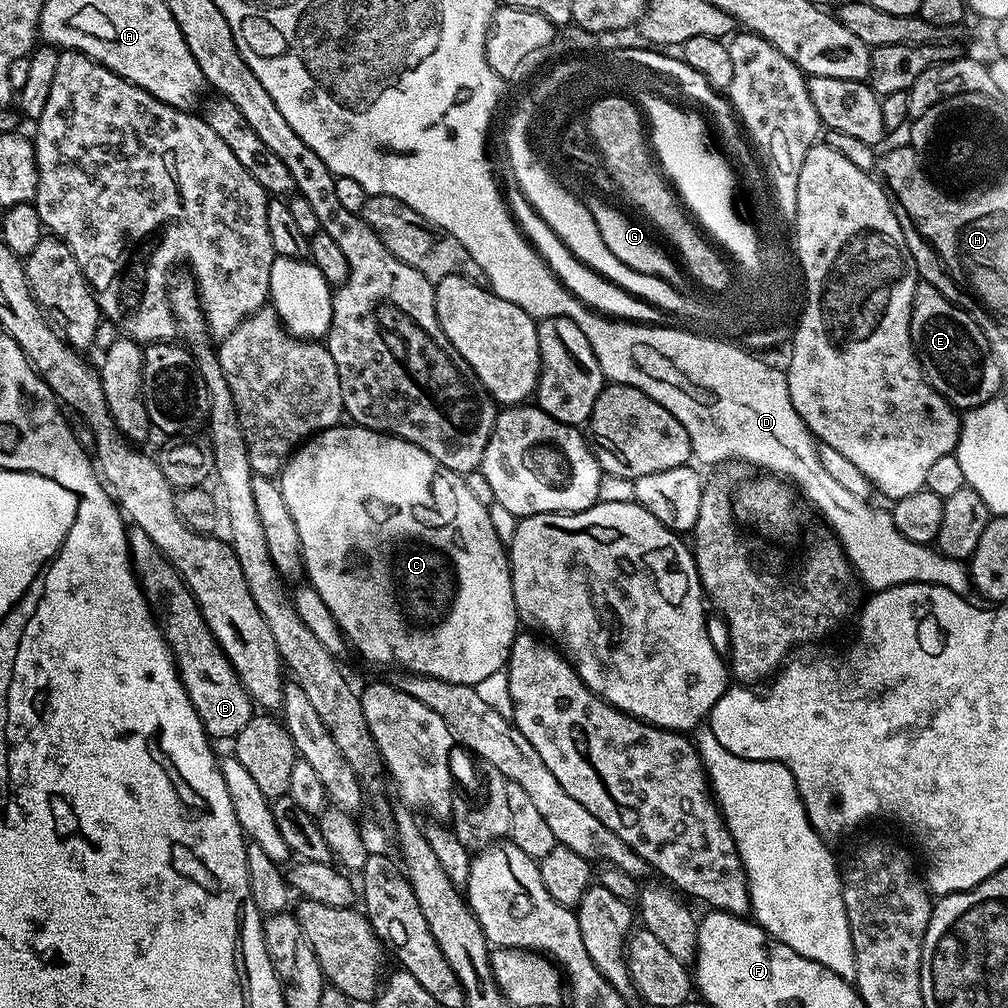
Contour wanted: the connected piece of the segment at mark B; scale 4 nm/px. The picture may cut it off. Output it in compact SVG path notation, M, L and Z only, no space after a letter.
M135 526L128 528L128 554L132 557L132 566L141 588L146 590L149 601L155 605L158 612L160 607L164 639L176 658L180 681L202 722L204 731L213 741L231 741L246 727L246 722L252 720L252 695L242 686L234 666L218 646L210 626L206 626L206 618L202 618L202 610L192 597L190 589L184 585L184 579L176 572L175 566L164 557L162 550L158 550L158 546L150 542L150 534L146 534L146 530Z

